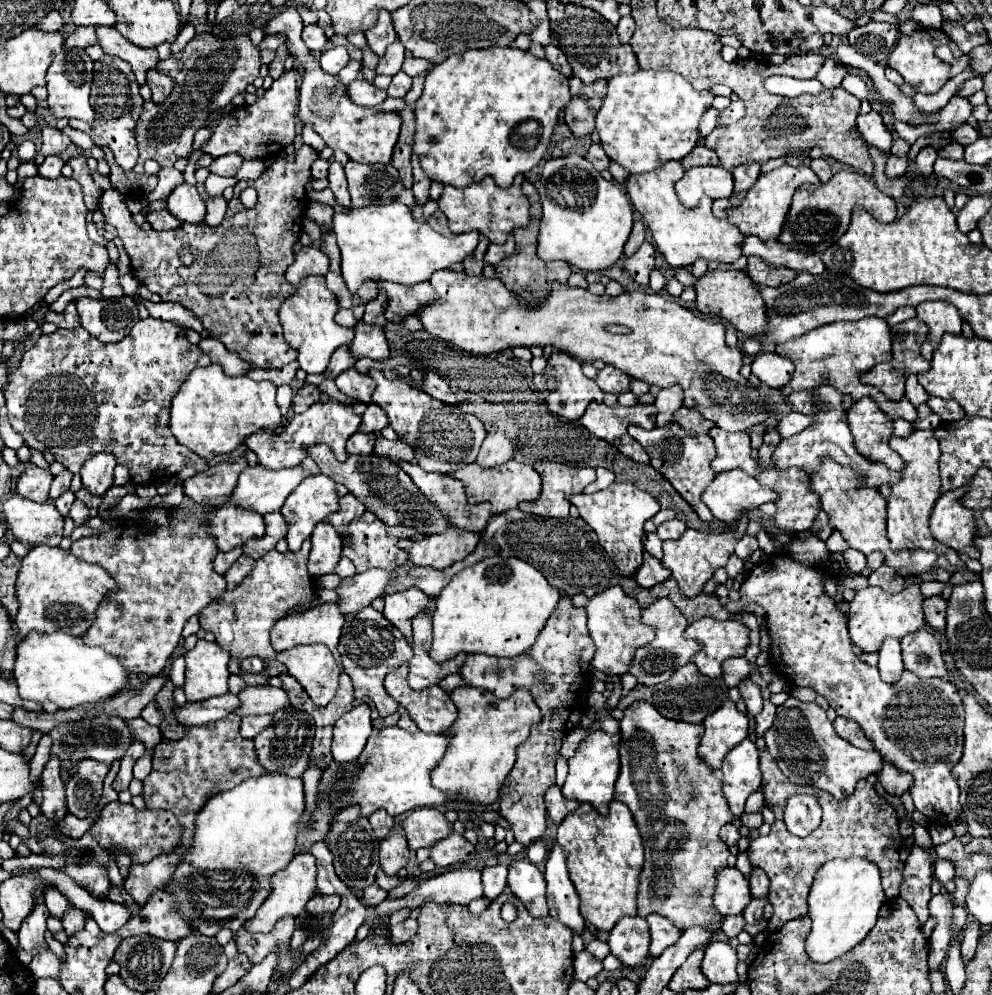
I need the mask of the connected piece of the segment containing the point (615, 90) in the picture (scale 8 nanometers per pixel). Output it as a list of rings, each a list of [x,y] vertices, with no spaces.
[[[638,70],[634,74],[618,74],[608,80],[608,94],[604,98],[602,108],[596,114],[596,128],[600,132],[600,142],[610,156],[622,164],[628,172],[648,172],[656,166],[656,162],[664,160],[682,160],[700,140],[698,124],[706,110],[712,108],[714,95],[709,92],[694,90],[680,74],[664,72],[664,70]]]

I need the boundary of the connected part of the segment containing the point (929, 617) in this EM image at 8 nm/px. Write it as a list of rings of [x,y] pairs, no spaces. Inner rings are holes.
[[[930,596],[930,598],[924,598],[922,606],[924,606],[926,622],[934,630],[944,632],[944,626],[946,626],[946,600],[942,596]]]

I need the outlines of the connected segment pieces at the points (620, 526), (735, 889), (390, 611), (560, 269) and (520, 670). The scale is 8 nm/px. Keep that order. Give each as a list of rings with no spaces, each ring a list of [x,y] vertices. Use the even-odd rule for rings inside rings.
[[[614,482],[612,486],[594,494],[574,494],[570,502],[580,510],[582,520],[598,534],[602,548],[608,552],[616,568],[622,574],[634,574],[642,562],[644,552],[644,522],[660,510],[658,500],[644,490],[638,490],[638,486],[632,482]]]
[[[722,868],[716,878],[716,886],[712,894],[714,908],[722,916],[740,914],[744,906],[750,902],[750,898],[752,896],[750,896],[748,880],[738,872],[738,868]]]
[[[408,588],[404,592],[392,592],[384,596],[384,616],[408,638],[408,642],[412,644],[412,628],[410,622],[412,618],[420,612],[426,610],[430,606],[430,598],[418,590],[418,588]]]
[[[524,180],[522,184],[522,190],[524,194],[528,196],[530,200],[530,214],[532,214],[532,220],[528,226],[524,228],[516,228],[512,234],[516,238],[516,252],[510,256],[510,258],[504,258],[502,262],[498,262],[494,268],[496,268],[496,276],[510,288],[514,290],[522,300],[534,300],[538,302],[540,298],[544,298],[550,288],[552,288],[552,282],[566,282],[568,276],[570,276],[570,266],[566,262],[544,262],[538,258],[536,254],[536,244],[538,244],[538,228],[540,228],[540,218],[542,218],[542,206],[540,206],[540,198],[536,194],[536,188],[530,180]]]
[[[562,596],[532,648],[514,658],[500,660],[486,654],[468,654],[460,668],[460,676],[466,684],[484,688],[498,698],[508,698],[516,688],[528,688],[542,708],[542,722],[532,730],[530,740],[518,748],[518,760],[506,778],[506,794],[500,798],[500,812],[512,824],[516,842],[524,848],[538,840],[546,830],[544,794],[554,784],[554,764],[562,738],[578,726],[580,716],[588,708],[588,662],[592,660],[594,650],[584,608],[574,608],[570,598]]]

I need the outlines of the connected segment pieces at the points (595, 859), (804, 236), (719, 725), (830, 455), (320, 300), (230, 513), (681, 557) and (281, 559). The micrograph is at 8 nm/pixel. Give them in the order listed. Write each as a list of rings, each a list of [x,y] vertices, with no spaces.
[[[612,800],[610,814],[604,818],[596,814],[594,808],[584,814],[568,814],[558,826],[556,840],[566,850],[570,880],[576,886],[580,912],[588,924],[610,932],[622,916],[636,916],[636,892],[644,866],[644,848],[628,806]]]
[[[840,170],[826,184],[818,184],[818,186],[804,184],[796,190],[778,242],[786,244],[792,250],[800,250],[804,254],[822,254],[846,232],[850,212],[856,204],[864,206],[880,222],[896,220],[894,200],[884,192],[880,192],[874,180],[856,172]]]
[[[726,702],[704,720],[704,736],[700,742],[700,756],[714,768],[722,766],[724,756],[748,736],[748,718],[736,710],[734,702]]]
[[[822,382],[820,386],[812,388],[812,396],[814,396],[814,406],[816,406],[816,412],[812,414],[812,424],[806,430],[802,430],[800,434],[782,440],[776,446],[776,450],[772,454],[772,464],[776,468],[782,470],[782,468],[796,466],[796,468],[804,470],[806,474],[816,474],[816,470],[820,468],[820,462],[824,458],[828,458],[828,460],[834,460],[842,466],[852,468],[864,486],[894,484],[900,480],[900,472],[892,472],[892,470],[886,470],[882,464],[868,462],[864,456],[860,456],[856,452],[856,448],[852,444],[852,434],[850,434],[850,428],[846,422],[846,410],[842,404],[842,394],[832,384]]]
[[[324,276],[304,278],[296,288],[296,294],[288,296],[280,306],[280,324],[284,330],[286,342],[298,350],[298,364],[306,374],[322,374],[328,366],[328,360],[336,348],[342,344],[350,344],[354,332],[350,328],[342,328],[334,322],[334,314],[338,312],[338,302],[332,298],[332,292],[326,288]]]
[[[224,504],[208,518],[214,526],[212,534],[216,536],[216,544],[222,552],[228,552],[236,546],[244,546],[244,542],[248,542],[250,538],[264,536],[262,516],[250,510],[236,508],[234,504]]]
[[[688,528],[686,534],[678,540],[666,540],[664,542],[664,558],[662,558],[662,564],[672,570],[672,578],[678,582],[680,590],[692,598],[692,596],[698,596],[702,592],[702,586],[712,578],[712,574],[722,568],[730,554],[734,552],[734,546],[736,546],[736,536],[732,530],[726,530],[726,532],[698,532],[698,530],[692,530]]]
[[[304,540],[300,552],[286,552],[280,554],[278,550],[270,550],[260,560],[248,578],[242,580],[238,588],[232,592],[224,592],[220,600],[212,602],[204,612],[200,612],[200,626],[210,630],[216,636],[220,648],[230,652],[232,660],[246,660],[246,658],[260,658],[260,660],[274,660],[276,652],[270,648],[270,628],[276,620],[288,616],[290,610],[302,604],[312,604],[316,598],[314,582],[306,570],[310,554],[310,540]]]

